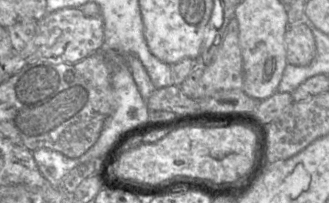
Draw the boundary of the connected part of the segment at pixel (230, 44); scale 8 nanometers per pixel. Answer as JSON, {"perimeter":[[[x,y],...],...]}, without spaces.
{"perimeter":[[[233,17],[225,32],[224,40],[211,64],[203,68],[203,75],[191,95],[197,100],[217,92],[242,89],[243,59],[239,46],[238,21]]]}

